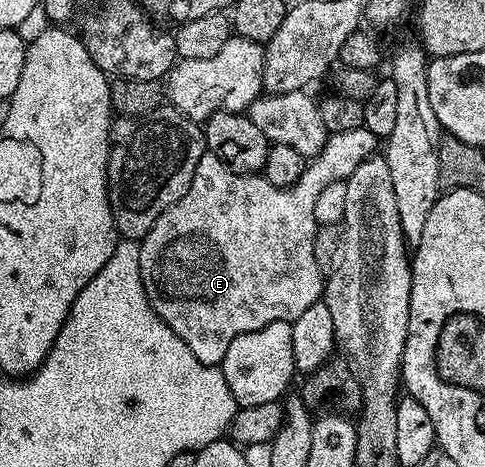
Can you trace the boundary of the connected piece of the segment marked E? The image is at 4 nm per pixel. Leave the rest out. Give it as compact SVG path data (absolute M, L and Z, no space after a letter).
M360 128L332 133L328 136L325 147L321 147L318 155L306 162L301 179L297 179L297 183L293 183L284 189L273 187L273 183L269 183L261 175L235 173L229 167L225 167L225 163L221 163L221 159L217 159L217 155L204 151L197 163L197 171L193 171L189 191L185 191L185 195L181 195L181 199L177 199L177 203L173 203L161 214L157 223L153 223L150 231L141 238L139 247L139 266L141 267L141 279L145 287L147 302L153 307L153 311L157 311L157 315L163 322L186 343L189 351L193 351L193 355L197 355L197 359L201 363L222 366L225 351L229 351L229 343L233 343L233 339L237 335L257 331L257 327L265 327L269 323L295 321L297 315L302 315L307 308L313 307L313 303L321 300L325 288L325 275L317 267L317 259L313 255L313 243L315 242L315 230L317 228L313 210L317 208L317 195L321 195L321 191L325 191L325 187L329 187L329 183L346 181L349 175L353 175L353 171L357 171L357 167L361 167L361 163L365 163L370 157L376 156L378 149L375 148L378 145L380 148L380 138L375 137L373 131L368 129Z

